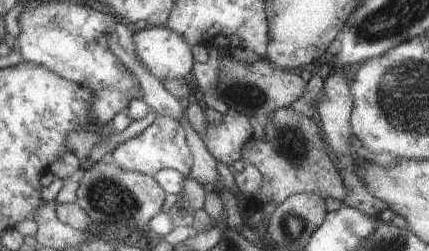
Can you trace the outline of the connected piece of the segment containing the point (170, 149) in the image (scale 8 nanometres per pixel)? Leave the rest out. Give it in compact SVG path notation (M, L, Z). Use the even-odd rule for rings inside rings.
M156 115L153 123L141 134L117 145L111 153L113 154L109 154L105 158L107 162L113 163L123 170L137 171L153 177L161 169L175 169L187 178L191 172L191 164L194 163L181 121L165 115Z

